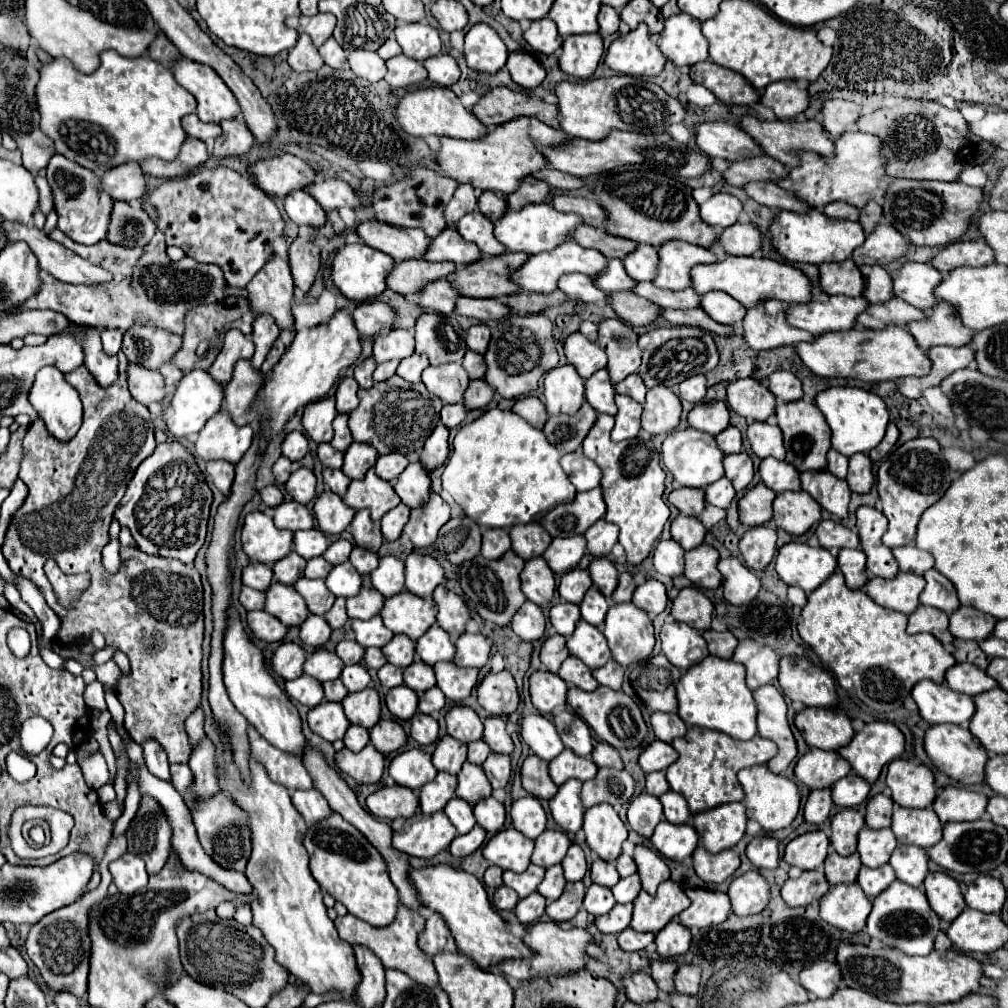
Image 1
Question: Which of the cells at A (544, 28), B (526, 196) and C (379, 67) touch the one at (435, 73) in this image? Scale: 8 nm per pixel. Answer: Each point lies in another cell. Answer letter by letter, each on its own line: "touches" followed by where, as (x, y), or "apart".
A: apart
B: apart
C: apart

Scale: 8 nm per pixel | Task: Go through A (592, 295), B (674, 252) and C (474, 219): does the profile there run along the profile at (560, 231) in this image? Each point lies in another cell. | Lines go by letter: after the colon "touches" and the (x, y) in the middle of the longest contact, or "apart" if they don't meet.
A: apart
B: apart
C: touches (498, 239)

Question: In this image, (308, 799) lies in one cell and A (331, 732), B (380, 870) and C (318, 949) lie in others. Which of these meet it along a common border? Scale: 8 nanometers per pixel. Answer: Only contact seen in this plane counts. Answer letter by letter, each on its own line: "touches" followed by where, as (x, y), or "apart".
A: apart
B: touches (321, 820)
C: touches (297, 810)

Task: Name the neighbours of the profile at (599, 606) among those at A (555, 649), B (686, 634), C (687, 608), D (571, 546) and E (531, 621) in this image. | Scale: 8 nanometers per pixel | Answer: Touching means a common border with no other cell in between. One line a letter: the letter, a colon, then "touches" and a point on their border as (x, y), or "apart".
A: apart
B: apart
C: apart
D: apart
E: apart

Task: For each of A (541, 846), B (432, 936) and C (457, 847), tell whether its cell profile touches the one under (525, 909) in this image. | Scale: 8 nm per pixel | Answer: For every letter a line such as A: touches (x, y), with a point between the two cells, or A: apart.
A: apart
B: apart
C: apart

